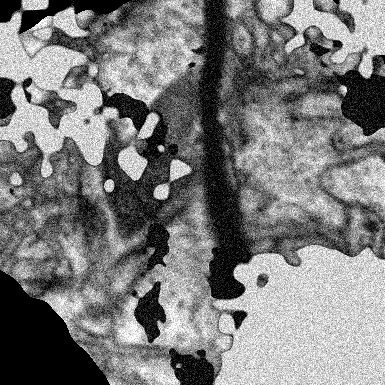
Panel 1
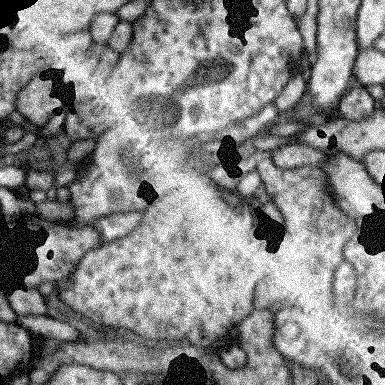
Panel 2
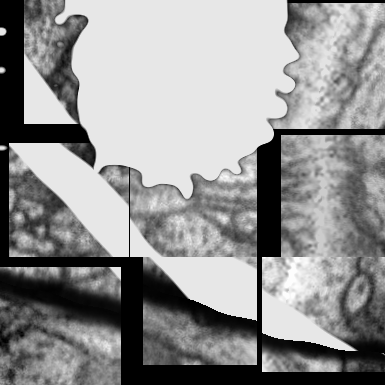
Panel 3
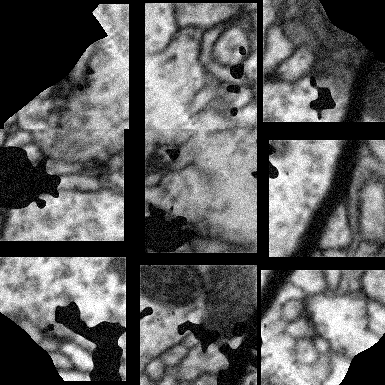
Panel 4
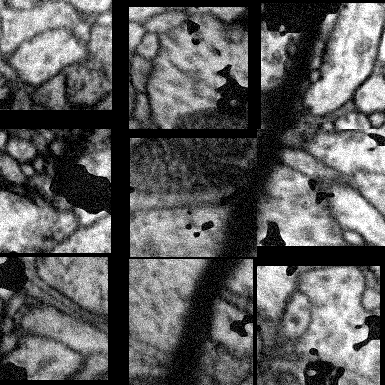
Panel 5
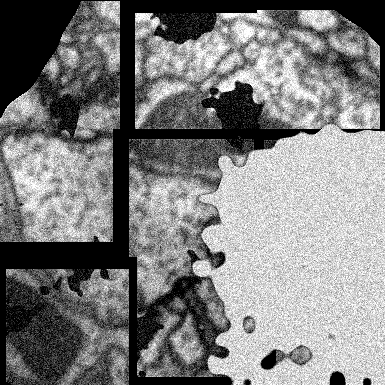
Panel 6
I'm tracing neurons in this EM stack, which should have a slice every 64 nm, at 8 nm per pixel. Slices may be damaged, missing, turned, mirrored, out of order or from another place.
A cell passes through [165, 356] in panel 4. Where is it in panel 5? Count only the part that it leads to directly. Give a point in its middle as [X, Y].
[140, 66]

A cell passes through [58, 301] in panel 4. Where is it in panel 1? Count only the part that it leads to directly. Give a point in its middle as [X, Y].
[176, 70]

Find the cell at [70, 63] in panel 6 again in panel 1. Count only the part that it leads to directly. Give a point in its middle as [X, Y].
[40, 252]

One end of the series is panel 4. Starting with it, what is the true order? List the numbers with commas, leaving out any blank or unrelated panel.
4, 1, 6, 5, 2, 3

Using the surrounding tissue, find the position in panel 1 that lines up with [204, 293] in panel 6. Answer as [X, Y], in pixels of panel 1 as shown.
[255, 232]

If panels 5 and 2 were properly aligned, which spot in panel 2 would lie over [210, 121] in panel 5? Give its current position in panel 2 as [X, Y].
[158, 95]

